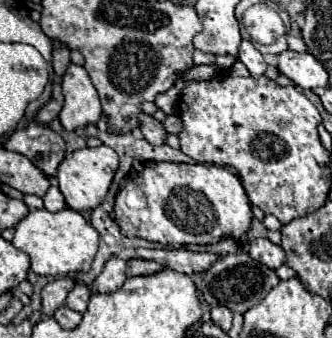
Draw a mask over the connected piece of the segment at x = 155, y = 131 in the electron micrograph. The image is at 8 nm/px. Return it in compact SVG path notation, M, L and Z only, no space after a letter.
M145 113L139 115L139 121L141 121L141 131L143 131L145 139L151 145L163 145L165 143L167 131L165 131L165 127L163 127L161 121L157 121L157 119L153 119L151 115L145 115Z

